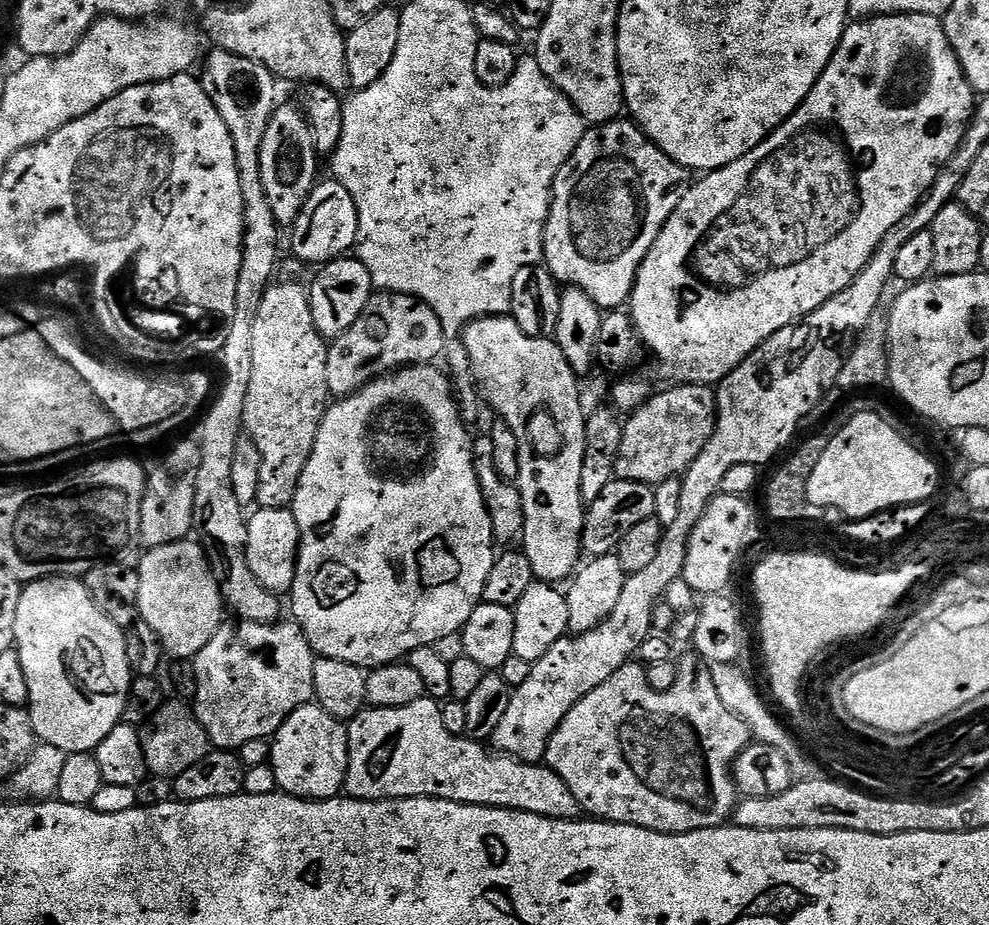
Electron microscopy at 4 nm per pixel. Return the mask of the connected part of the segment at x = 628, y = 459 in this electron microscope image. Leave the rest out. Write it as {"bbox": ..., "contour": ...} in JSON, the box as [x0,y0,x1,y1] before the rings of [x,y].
{"bbox":[616,384,716,486],"contour":[[[676,384],[665,392],[649,395],[648,401],[623,421],[622,447],[618,449],[616,479],[653,486],[664,480],[683,477],[684,472],[702,454],[716,429],[716,393],[707,384]]]}

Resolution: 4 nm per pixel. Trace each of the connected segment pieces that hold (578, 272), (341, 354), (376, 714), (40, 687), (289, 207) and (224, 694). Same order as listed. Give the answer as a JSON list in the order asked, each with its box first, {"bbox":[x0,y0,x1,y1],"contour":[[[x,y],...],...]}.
[{"bbox":[542,118,690,309],"contour":[[[617,118],[609,124],[598,124],[589,127],[585,131],[582,142],[578,142],[574,154],[568,159],[566,166],[562,166],[562,170],[558,170],[558,174],[552,183],[552,205],[548,211],[548,221],[544,227],[544,259],[542,261],[544,267],[556,279],[557,284],[577,288],[578,290],[586,290],[586,294],[590,294],[590,298],[594,298],[594,302],[600,309],[623,309],[629,303],[632,295],[632,287],[636,281],[640,263],[646,258],[650,246],[654,246],[654,242],[660,231],[666,226],[670,214],[674,214],[674,210],[680,199],[684,197],[685,189],[689,187],[689,184],[690,173],[688,169],[678,166],[678,162],[674,162],[669,158],[631,119]]]},{"bbox":[326,290,446,398],"contour":[[[376,290],[366,302],[358,322],[354,322],[354,326],[350,326],[350,330],[346,330],[328,344],[328,357],[326,358],[328,391],[336,398],[350,396],[359,392],[362,386],[366,386],[372,380],[395,372],[397,368],[406,368],[413,364],[430,364],[439,361],[439,356],[441,359],[445,352],[446,341],[442,322],[438,322],[438,314],[434,314],[434,310],[430,306],[426,306],[426,302],[422,302],[410,294]]]},{"bbox":[343,698,581,820],"contour":[[[431,698],[397,708],[369,707],[359,712],[353,720],[347,721],[346,727],[348,773],[343,791],[353,800],[409,800],[415,796],[431,796],[434,800],[529,812],[551,820],[574,820],[581,815],[580,803],[574,794],[570,794],[570,786],[566,786],[566,782],[562,782],[562,778],[558,778],[558,774],[551,768],[543,763],[527,764],[512,756],[489,750],[481,741],[467,735],[450,734],[443,722],[441,705]]]},{"bbox":[14,576,134,753],"contour":[[[53,576],[43,580],[33,580],[25,583],[20,590],[18,598],[18,614],[14,618],[14,634],[16,635],[15,650],[22,658],[22,670],[26,673],[26,686],[30,686],[30,694],[26,711],[32,719],[32,728],[36,731],[37,741],[41,744],[58,746],[58,750],[66,753],[91,752],[95,753],[96,747],[114,730],[114,726],[125,719],[125,711],[129,707],[132,695],[134,673],[128,657],[128,638],[125,629],[119,628],[111,618],[104,613],[94,602],[90,590],[84,585],[83,579],[69,578],[66,576]]]},{"bbox":[262,103,318,226],"contour":[[[281,103],[277,107],[262,138],[262,186],[266,186],[266,198],[270,202],[270,210],[274,210],[274,218],[281,226],[291,226],[296,223],[302,206],[318,183],[318,175],[316,176],[318,157],[316,148],[312,145],[312,127],[308,124],[307,115],[295,103],[292,104]]]},{"bbox":[194,620,317,750],"contour":[[[240,620],[239,622],[225,622],[221,624],[220,629],[210,638],[210,642],[202,651],[194,657],[196,665],[196,699],[194,701],[194,715],[200,721],[201,726],[206,730],[211,747],[216,750],[238,750],[246,742],[255,740],[268,740],[275,737],[277,730],[287,722],[288,716],[294,714],[304,704],[313,703],[316,691],[314,690],[314,662],[317,657],[312,648],[308,645],[308,640],[304,637],[304,632],[300,625],[295,622],[277,622],[274,624],[259,624],[249,620]]]}]

